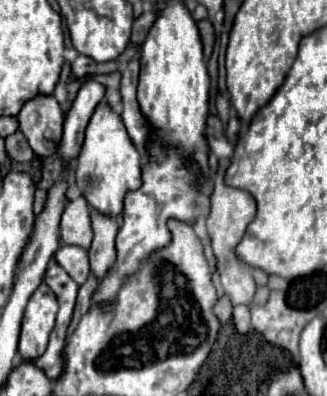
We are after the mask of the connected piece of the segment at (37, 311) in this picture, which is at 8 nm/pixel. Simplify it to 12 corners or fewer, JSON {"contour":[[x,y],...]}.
{"contour":[[46,284],[30,296],[18,352],[44,354],[56,322],[56,296]]}

